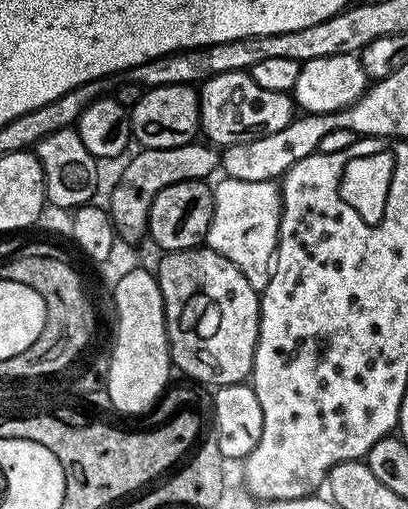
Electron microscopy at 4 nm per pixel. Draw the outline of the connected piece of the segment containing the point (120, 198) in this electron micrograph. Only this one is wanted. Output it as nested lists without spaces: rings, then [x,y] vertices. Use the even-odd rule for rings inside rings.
[[[193,142],[173,148],[145,148],[137,153],[121,170],[120,181],[112,188],[112,201],[106,204],[121,241],[136,240],[147,233],[150,206],[154,198],[166,190],[166,186],[187,180],[204,180],[215,168],[217,171],[222,160],[221,153],[207,142]]]

